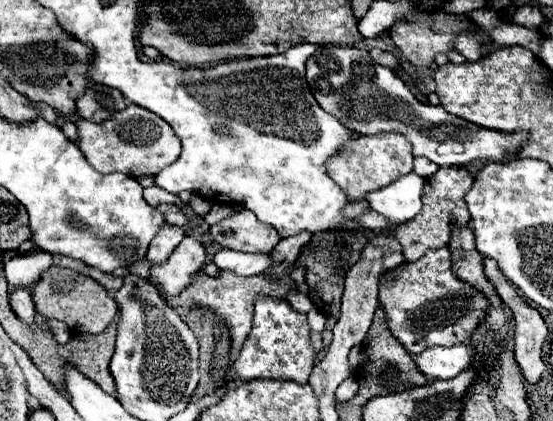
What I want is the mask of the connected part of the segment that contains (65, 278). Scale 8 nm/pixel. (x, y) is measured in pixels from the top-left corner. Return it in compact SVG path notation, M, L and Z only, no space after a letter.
M52 265L40 275L38 283L32 289L32 299L36 311L42 317L64 321L72 333L102 333L118 313L118 303L98 281L74 269L64 269L58 265Z

